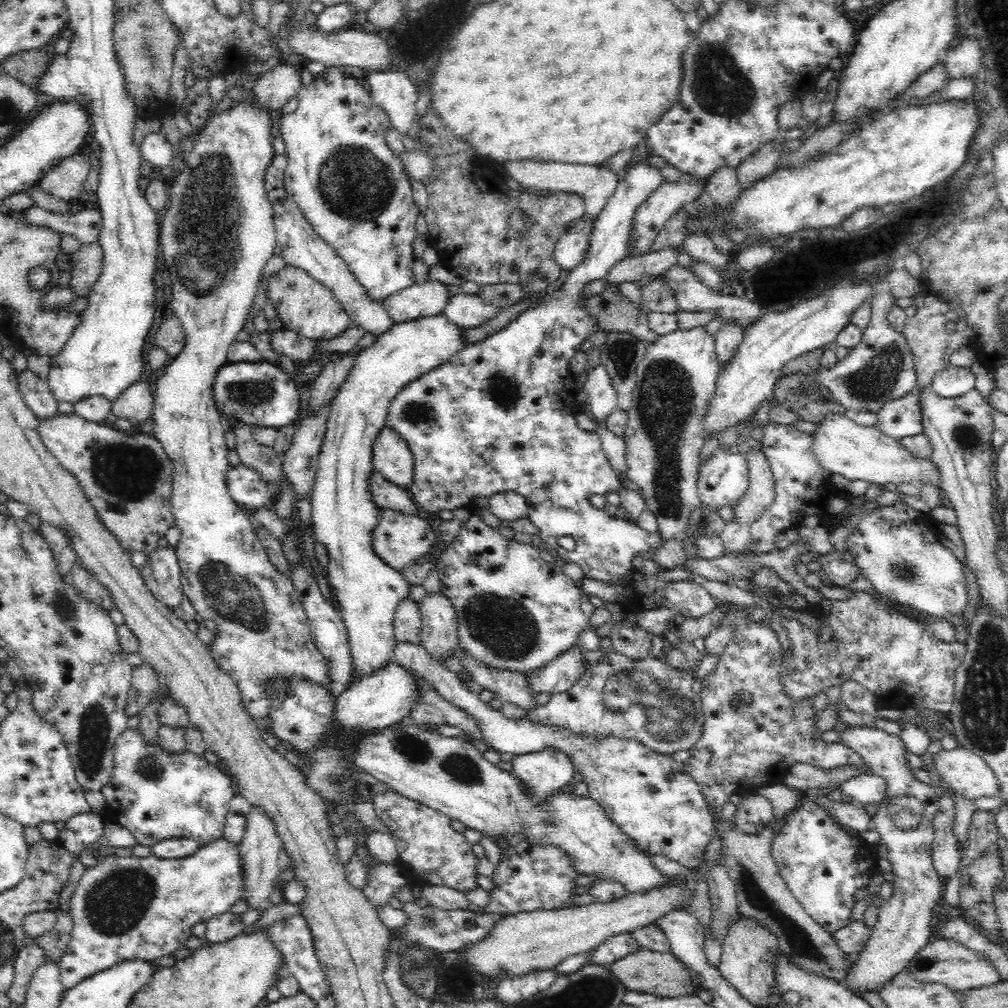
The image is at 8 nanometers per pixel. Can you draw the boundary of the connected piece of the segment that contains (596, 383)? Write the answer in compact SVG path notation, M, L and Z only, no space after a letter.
M604 364L589 370L583 389L589 396L587 403L596 418L606 419L617 408L618 397Z

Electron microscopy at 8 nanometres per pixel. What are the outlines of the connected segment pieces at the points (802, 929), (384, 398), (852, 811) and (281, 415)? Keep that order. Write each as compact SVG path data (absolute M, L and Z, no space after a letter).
M730 821L715 822L716 832L722 835L722 853L730 879L735 883L738 912L764 921L778 937L779 950L786 963L798 966L816 977L843 984L853 968L848 956L837 946L832 933L808 916L805 908L789 891L771 855L772 838L779 822L770 821L758 834L748 835L732 829Z
M443 314L395 323L390 331L378 337L372 345L355 354L344 382L329 404L316 481L311 495L312 515L309 529L316 533L318 543L321 543L328 553L328 580L336 602L335 609L347 630L351 667L356 670L360 679L372 676L374 672L386 668L390 662L396 662L394 657L397 642L394 634L396 610L404 600L410 598L409 587L405 583L403 574L381 562L370 545L370 534L378 520L378 506L372 503L368 491L368 476L374 472L371 464L374 440L385 427L389 404L400 389L411 380L448 360L452 353L464 345L466 344L459 338L458 326L452 324Z
M824 795L816 798L816 804L829 812L832 817L838 818L840 824L849 826L855 832L868 832L872 828L872 817L867 814L862 806L853 802L837 802L826 798Z
M238 362L220 365L213 380L212 396L220 414L230 416L235 422L274 427L294 424L300 412L300 399L296 382L277 364L262 362Z

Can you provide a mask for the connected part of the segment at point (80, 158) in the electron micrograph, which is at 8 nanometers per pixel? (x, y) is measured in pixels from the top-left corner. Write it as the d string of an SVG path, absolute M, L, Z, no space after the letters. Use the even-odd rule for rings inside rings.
M79 151L60 161L48 171L38 182L38 190L46 196L58 200L70 201L76 199L83 191L84 183L90 169L90 155Z

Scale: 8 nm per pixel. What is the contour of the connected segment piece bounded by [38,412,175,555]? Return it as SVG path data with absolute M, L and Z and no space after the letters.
M74 412L59 413L50 420L39 421L38 429L48 451L79 481L103 524L119 538L123 548L130 554L138 551L146 555L159 550L160 540L175 526L171 504L175 466L160 441L154 435L137 429L121 431L108 423L84 420Z

